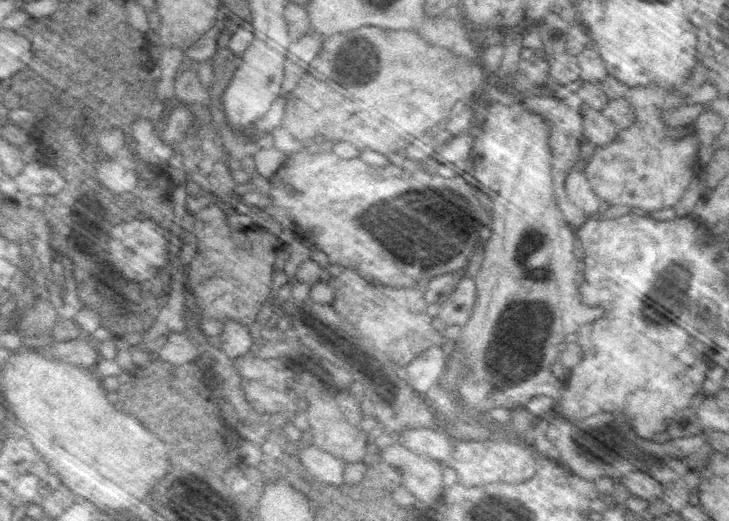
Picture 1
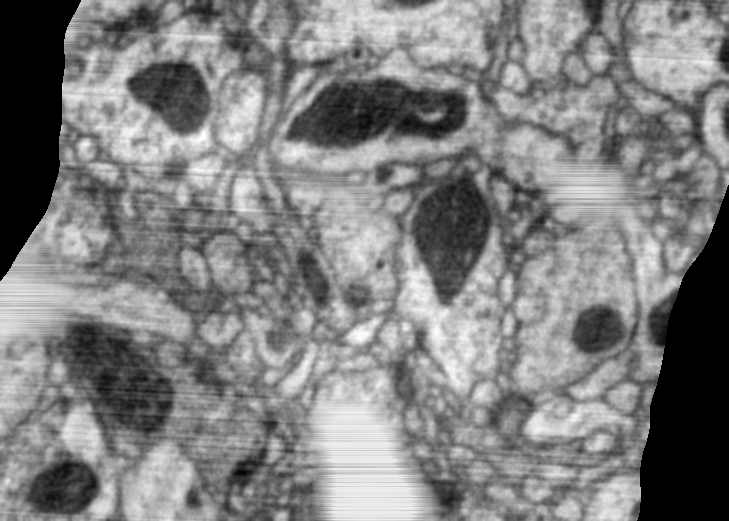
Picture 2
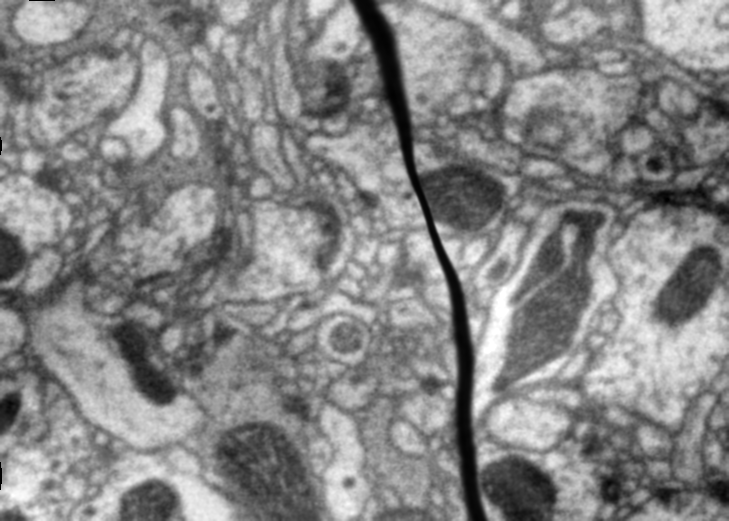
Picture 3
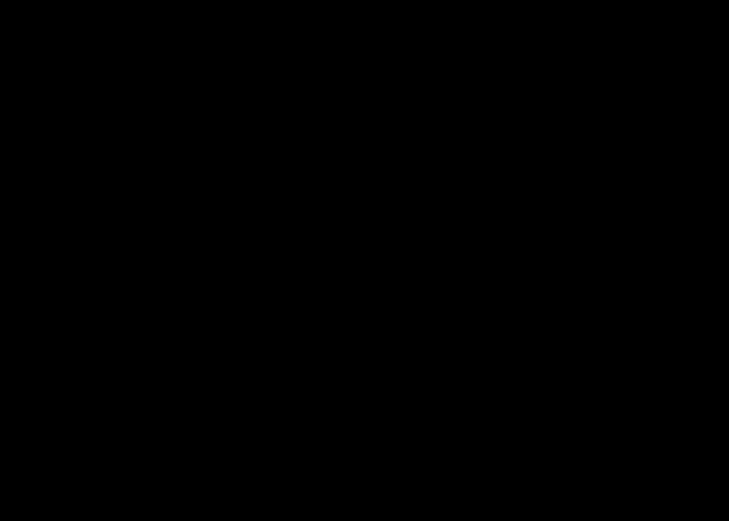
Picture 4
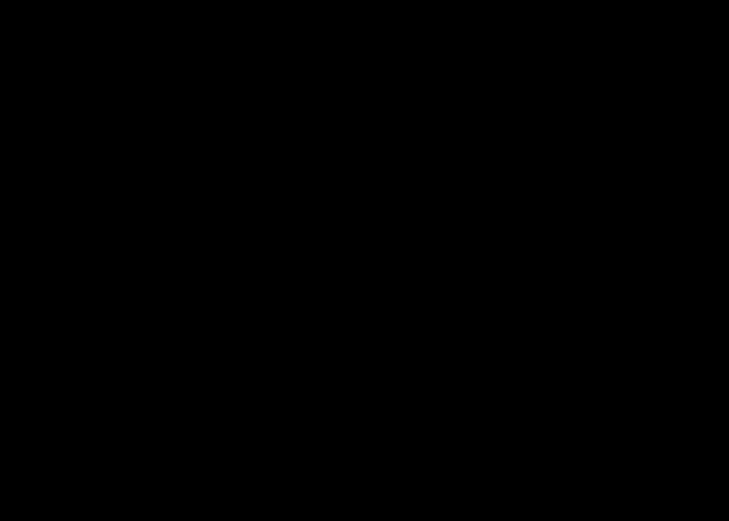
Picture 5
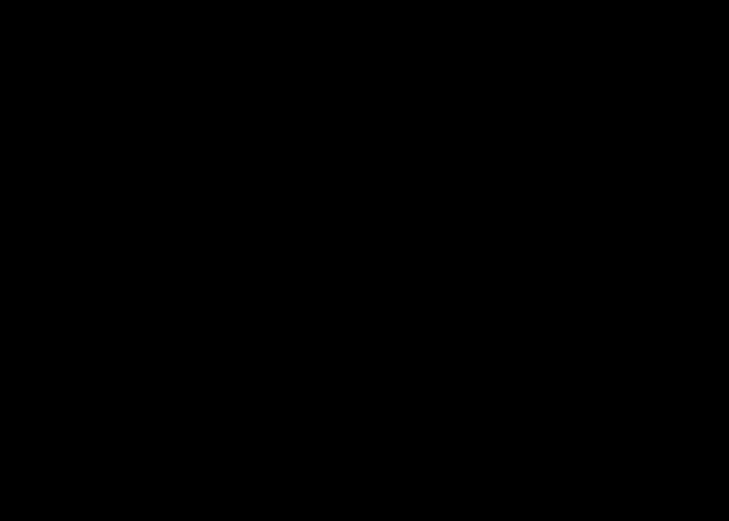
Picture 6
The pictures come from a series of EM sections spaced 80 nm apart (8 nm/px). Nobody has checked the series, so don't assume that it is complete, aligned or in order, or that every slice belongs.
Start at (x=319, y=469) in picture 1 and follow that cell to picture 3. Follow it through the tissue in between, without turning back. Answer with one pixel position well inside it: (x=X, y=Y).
(x=405, y=436)

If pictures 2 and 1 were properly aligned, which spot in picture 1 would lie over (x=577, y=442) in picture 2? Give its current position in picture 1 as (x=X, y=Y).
(x=243, y=57)

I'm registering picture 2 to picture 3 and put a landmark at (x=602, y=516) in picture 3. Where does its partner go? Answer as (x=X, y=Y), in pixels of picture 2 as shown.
(x=172, y=18)

